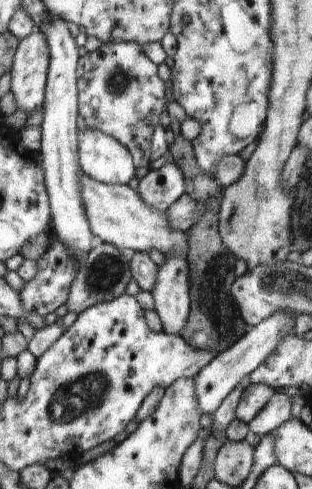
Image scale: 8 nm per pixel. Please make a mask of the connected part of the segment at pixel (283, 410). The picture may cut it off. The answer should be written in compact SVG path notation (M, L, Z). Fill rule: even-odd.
M279 393L269 401L268 406L249 425L249 430L263 438L273 433L292 417L292 397Z

